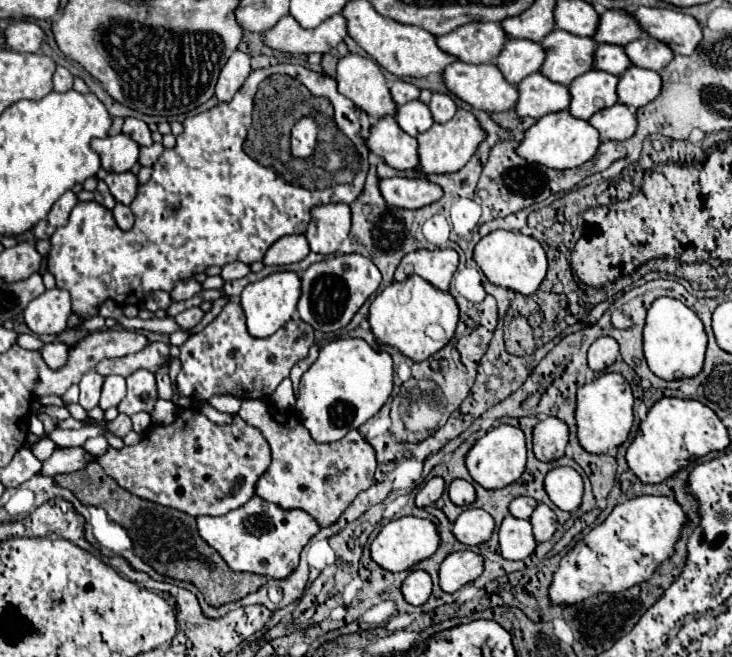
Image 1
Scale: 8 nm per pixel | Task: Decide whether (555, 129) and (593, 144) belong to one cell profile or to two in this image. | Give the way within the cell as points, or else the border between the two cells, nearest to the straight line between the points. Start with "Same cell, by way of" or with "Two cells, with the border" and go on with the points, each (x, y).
Same cell, by way of (564, 143)

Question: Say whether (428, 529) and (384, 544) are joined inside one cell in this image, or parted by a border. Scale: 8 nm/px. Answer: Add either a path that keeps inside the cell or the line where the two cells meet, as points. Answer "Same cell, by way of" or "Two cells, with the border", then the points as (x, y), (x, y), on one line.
Same cell, by way of (408, 538)

